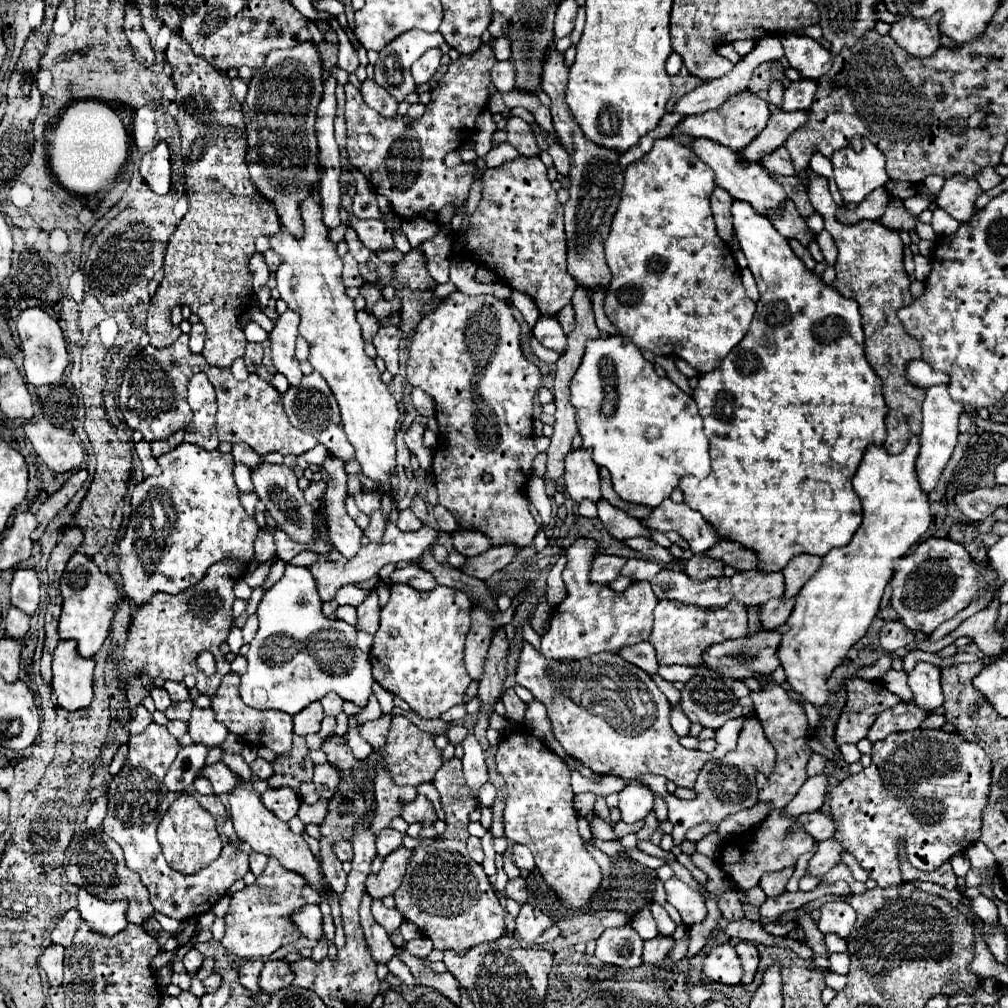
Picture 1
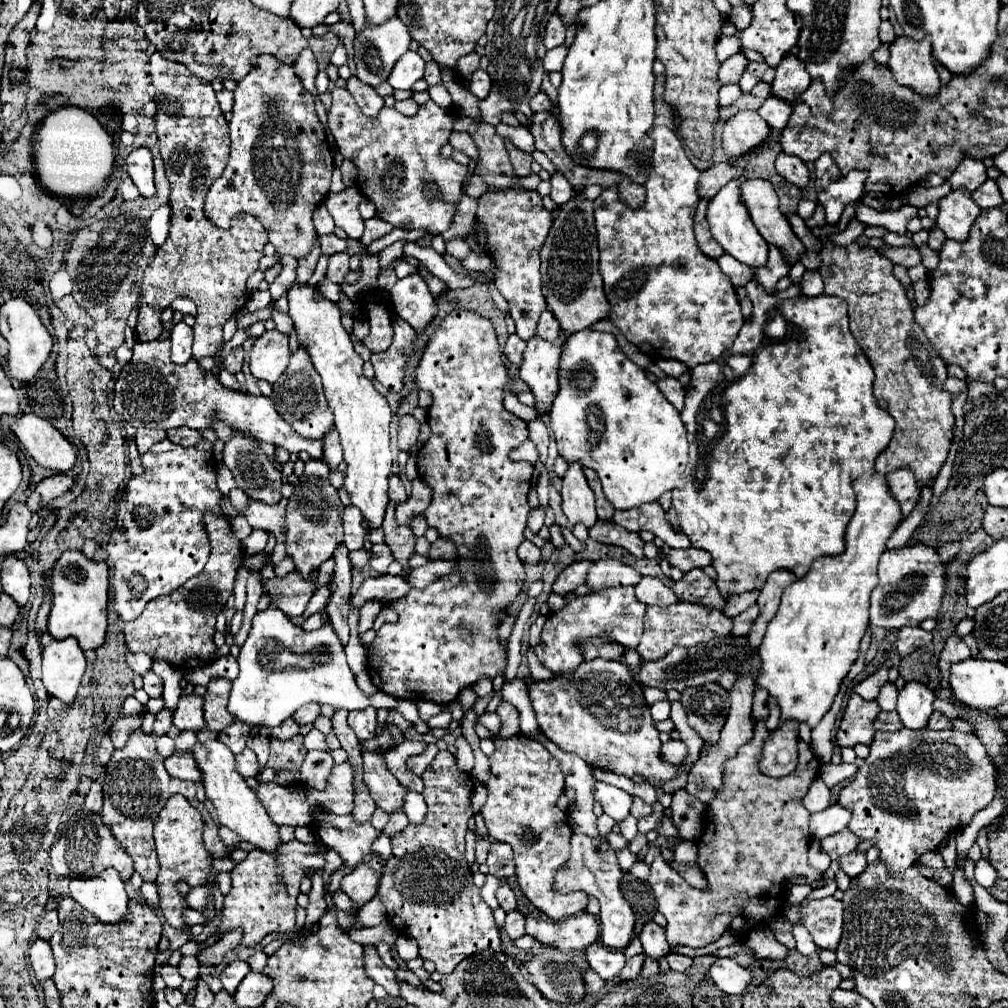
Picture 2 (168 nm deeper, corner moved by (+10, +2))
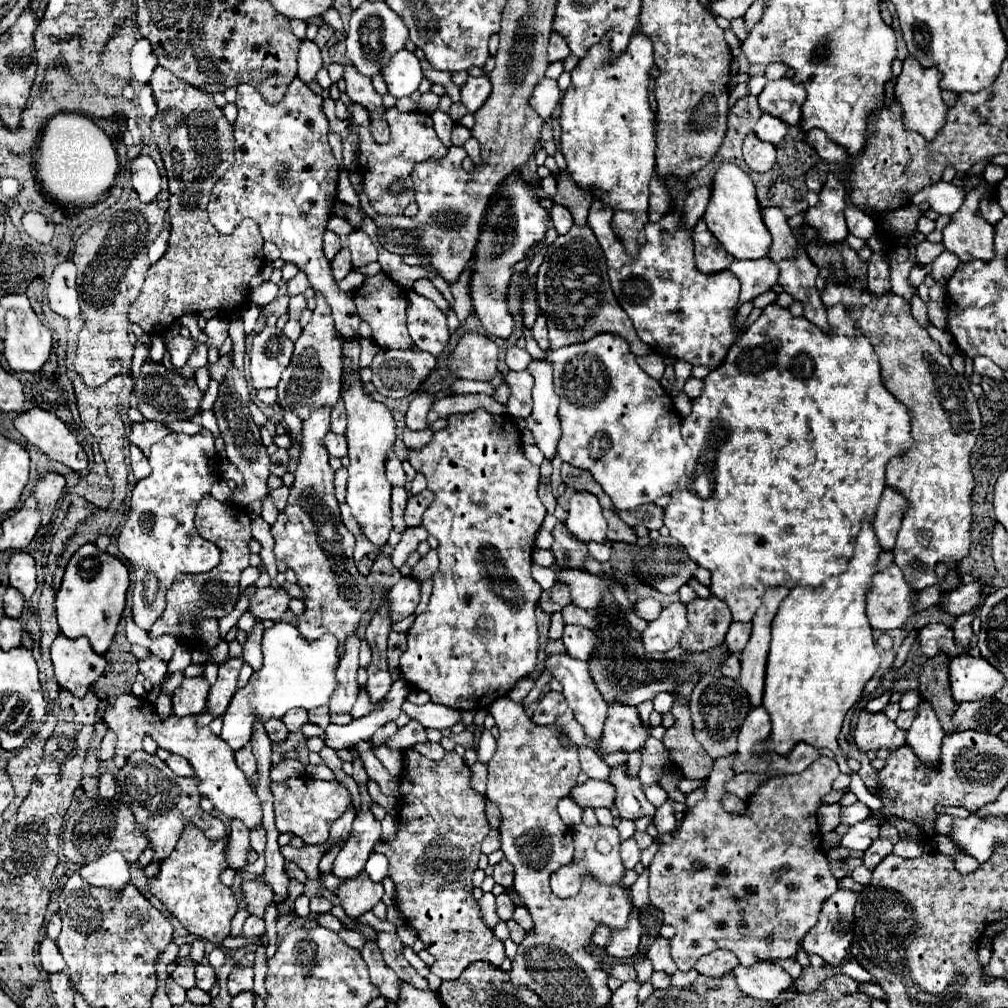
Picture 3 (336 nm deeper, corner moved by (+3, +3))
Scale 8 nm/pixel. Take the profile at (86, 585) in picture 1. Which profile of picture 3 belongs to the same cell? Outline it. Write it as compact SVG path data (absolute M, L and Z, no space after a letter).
M83 545L69 561L61 589L57 593L57 621L61 633L69 639L87 637L95 653L105 655L115 635L117 623L125 609L125 597L129 589L129 571L127 567L107 551L97 549L97 545Z

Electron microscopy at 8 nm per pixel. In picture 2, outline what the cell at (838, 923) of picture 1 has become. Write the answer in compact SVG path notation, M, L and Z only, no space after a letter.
M834 896L812 900L804 908L788 906L784 910L790 922L798 922L798 918L804 922L804 926L808 928L818 948L828 948L828 950L836 950L840 942L842 912L844 912L844 904L842 900L836 900Z

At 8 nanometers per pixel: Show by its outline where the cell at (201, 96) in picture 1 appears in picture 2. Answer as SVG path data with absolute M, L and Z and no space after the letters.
M158 52L150 56L150 78L156 88L154 102L158 104L158 144L166 164L166 176L172 186L172 220L166 242L156 250L154 260L144 272L140 292L144 306L138 314L136 332L144 342L158 340L162 332L162 310L178 296L190 298L198 308L194 324L194 360L202 360L206 356L214 356L222 348L222 326L234 312L244 308L248 300L246 280L258 270L258 260L264 256L262 248L268 240L262 224L246 212L234 216L228 230L222 230L206 220L206 192L214 180L222 176L230 152L228 122L218 106L212 84L194 76L184 64L158 56Z

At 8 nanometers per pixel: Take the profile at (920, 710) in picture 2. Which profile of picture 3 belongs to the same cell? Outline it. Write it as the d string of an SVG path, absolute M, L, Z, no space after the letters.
M923 701L919 705L919 717L913 721L907 737L907 745L913 749L917 759L929 769L939 769L941 765L941 741L945 731L933 711L933 707Z

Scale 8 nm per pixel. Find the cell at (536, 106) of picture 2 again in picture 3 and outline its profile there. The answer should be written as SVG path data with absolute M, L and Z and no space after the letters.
M541 79L535 85L529 103L539 113L539 117L543 121L547 121L547 119L551 119L557 103L559 103L559 99L561 99L561 91L557 87L557 81L555 79Z

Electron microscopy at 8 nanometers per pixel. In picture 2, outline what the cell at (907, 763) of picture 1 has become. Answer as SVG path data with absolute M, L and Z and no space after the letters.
M908 728L898 732L876 732L870 744L870 756L858 768L854 780L840 790L836 804L848 808L852 814L848 830L854 832L860 842L872 840L880 850L878 860L882 860L890 872L902 872L914 866L922 854L944 846L948 838L970 824L978 810L992 802L996 794L996 774L990 756L974 734L958 730L932 732L928 728L918 732Z

